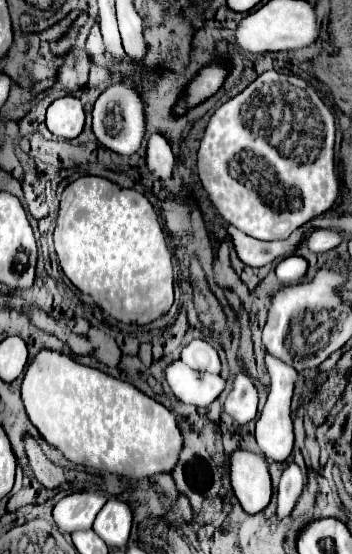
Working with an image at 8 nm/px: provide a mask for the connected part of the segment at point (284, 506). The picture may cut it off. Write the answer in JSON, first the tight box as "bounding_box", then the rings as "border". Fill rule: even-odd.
{"bounding_box":[278,464,304,518],"border":[[[290,464],[284,472],[282,472],[282,478],[280,478],[280,484],[278,484],[278,518],[284,518],[292,512],[300,492],[302,492],[302,486],[304,486],[304,474],[300,470],[298,464]]]}

